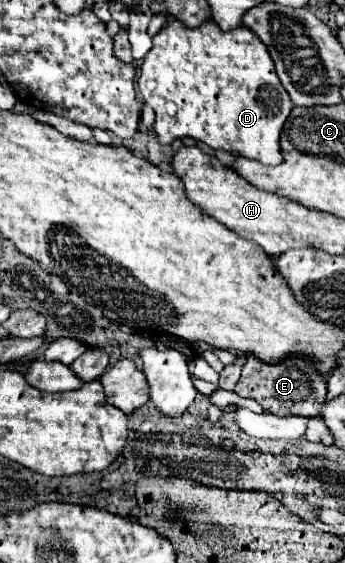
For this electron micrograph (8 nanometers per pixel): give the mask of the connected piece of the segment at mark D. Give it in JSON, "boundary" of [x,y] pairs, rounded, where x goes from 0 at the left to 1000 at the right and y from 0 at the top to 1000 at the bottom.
{"boundary":[[[490,36],[449,64],[403,124],[403,163],[449,195],[449,234],[472,256],[554,242],[617,266],[699,270],[762,291],[809,291],[809,238],[849,192],[797,131],[774,82],[704,43],[646,57],[617,36],[571,50]]]}

